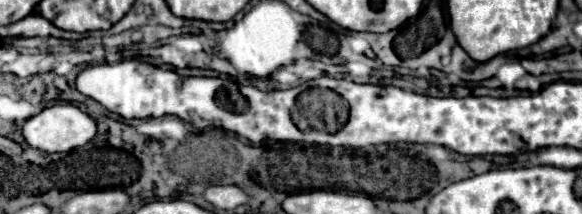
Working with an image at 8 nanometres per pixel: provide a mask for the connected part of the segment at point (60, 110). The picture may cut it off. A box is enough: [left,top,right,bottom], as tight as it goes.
[23,103,97,153]

